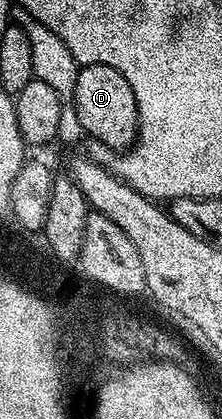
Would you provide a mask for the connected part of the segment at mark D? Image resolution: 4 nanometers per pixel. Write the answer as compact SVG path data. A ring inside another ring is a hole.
M109 64L78 67L74 108L80 128L88 134L86 137L105 144L109 150L126 151L139 133L137 100L133 96L133 88L129 88L129 80L125 80L117 68L109 68Z

